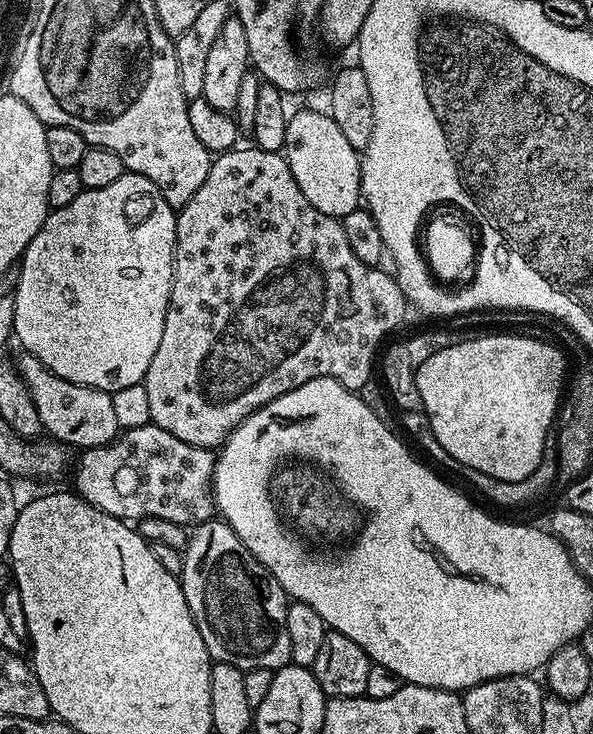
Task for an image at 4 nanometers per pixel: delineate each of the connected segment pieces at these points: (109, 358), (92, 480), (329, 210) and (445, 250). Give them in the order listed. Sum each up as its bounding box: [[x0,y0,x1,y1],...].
[[14,171,176,392],[75,424,216,526],[282,111,361,218],[416,201,487,294]]

